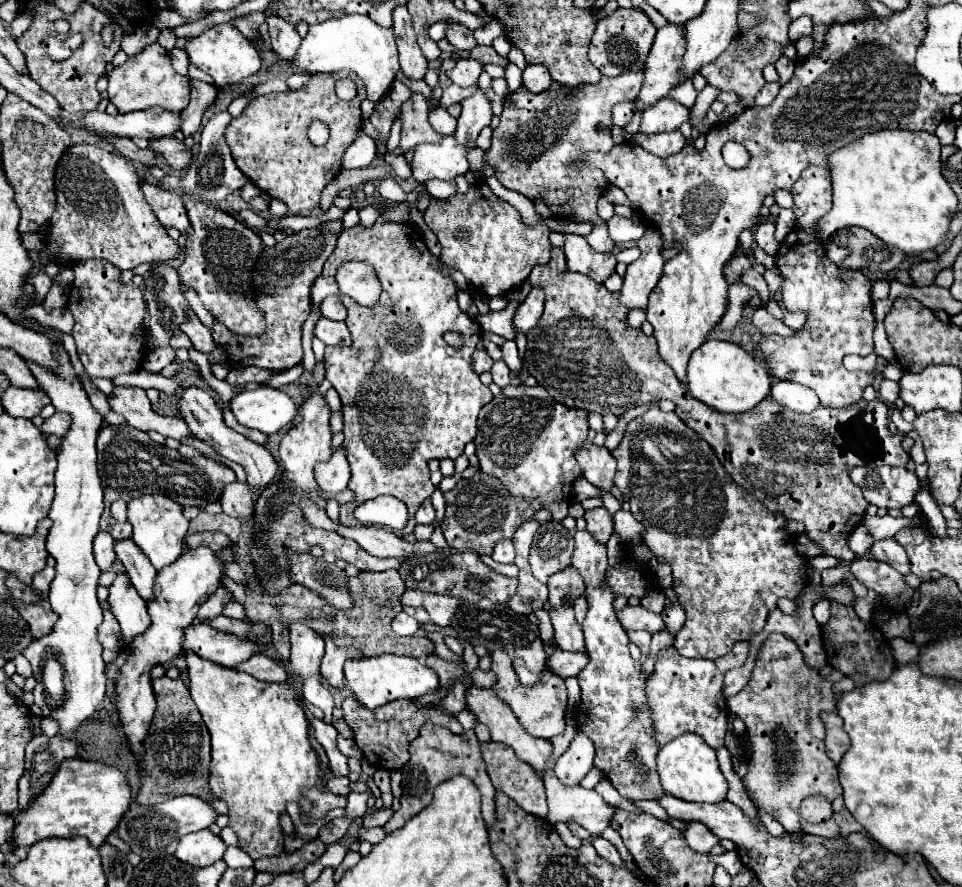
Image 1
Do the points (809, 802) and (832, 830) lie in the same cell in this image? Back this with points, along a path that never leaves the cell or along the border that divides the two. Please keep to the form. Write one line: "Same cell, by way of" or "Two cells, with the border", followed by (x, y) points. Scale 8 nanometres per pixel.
Two cells, with the border (799, 818), (804, 818), (806, 821), (809, 821), (813, 824), (820, 824), (832, 818)

